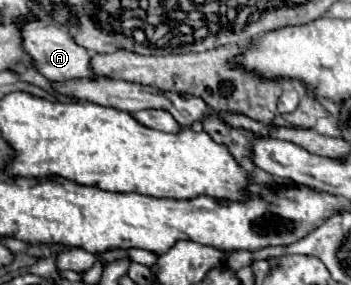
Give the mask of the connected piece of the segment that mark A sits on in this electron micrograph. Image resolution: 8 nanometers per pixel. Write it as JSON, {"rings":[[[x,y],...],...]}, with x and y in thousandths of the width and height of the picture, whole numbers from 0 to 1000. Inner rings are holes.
{"rings":[[[83,70],[66,84],[66,161],[88,189],[100,239],[151,288],[191,288],[219,274],[254,274],[271,281],[276,260],[259,232],[259,182],[248,168],[231,168],[208,126],[197,126],[191,98],[174,84],[145,84],[123,70]]]}

